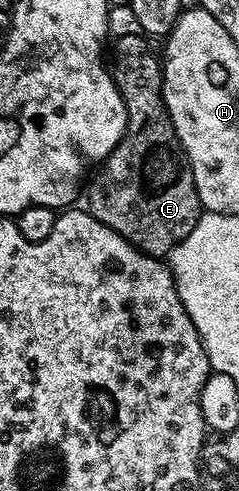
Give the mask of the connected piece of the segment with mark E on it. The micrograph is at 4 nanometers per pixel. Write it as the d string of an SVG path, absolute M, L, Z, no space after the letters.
M124 35L113 42L112 76L126 104L126 133L118 146L106 156L101 166L102 178L92 182L87 193L85 190L84 201L86 197L88 212L96 220L132 242L143 253L166 255L185 239L192 227L196 227L204 210L198 198L190 161L178 141L166 112L166 104L162 101L162 66L155 50L154 53L150 50L149 43L145 36L136 35Z

